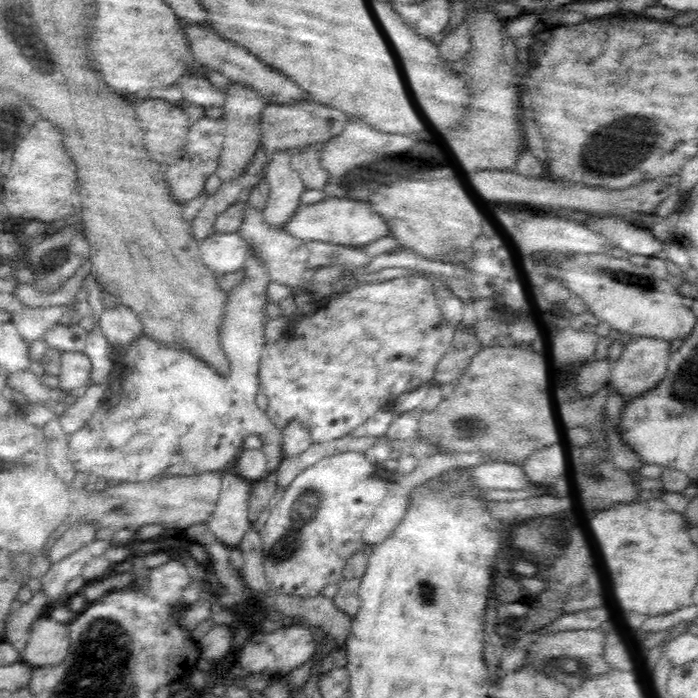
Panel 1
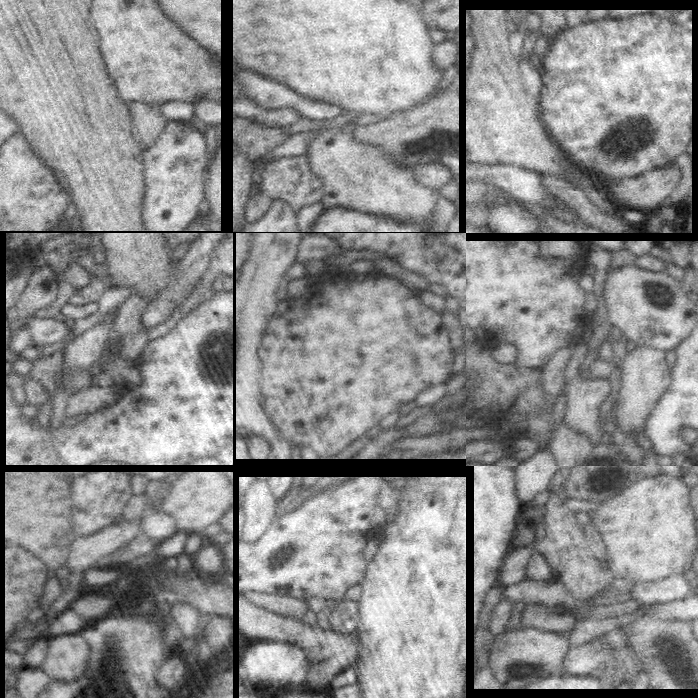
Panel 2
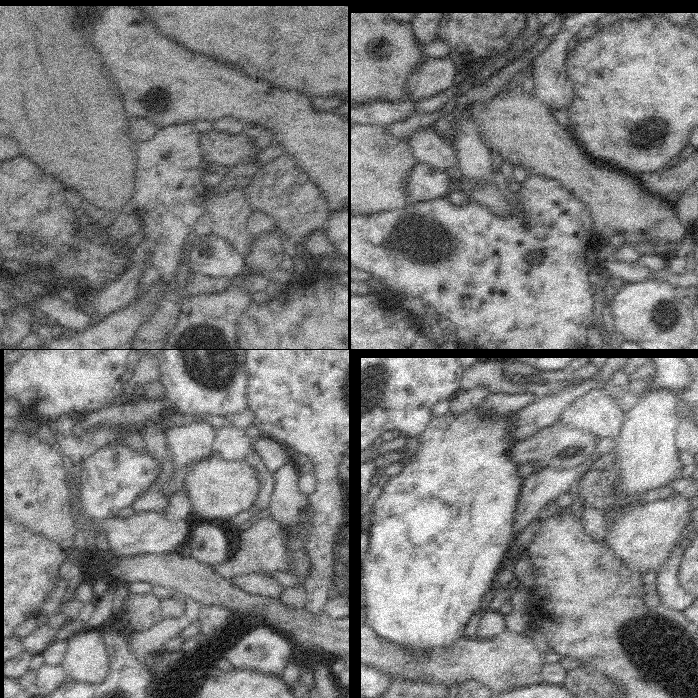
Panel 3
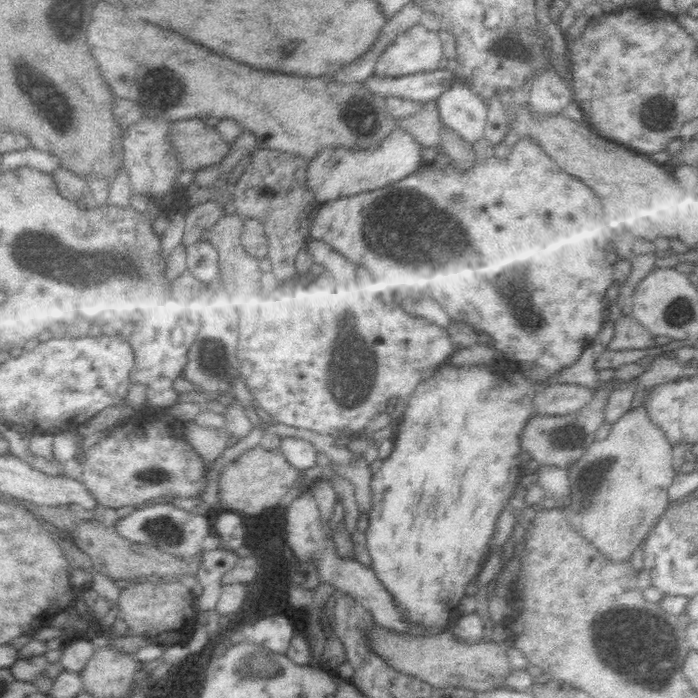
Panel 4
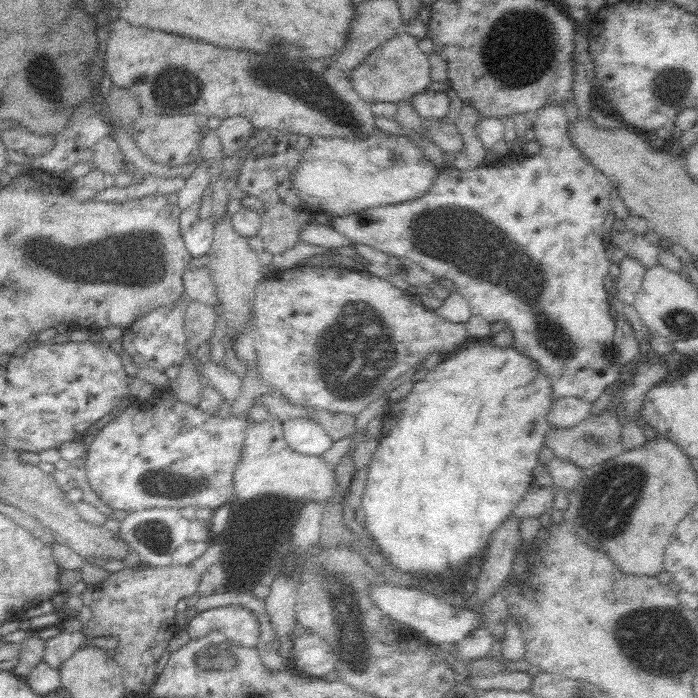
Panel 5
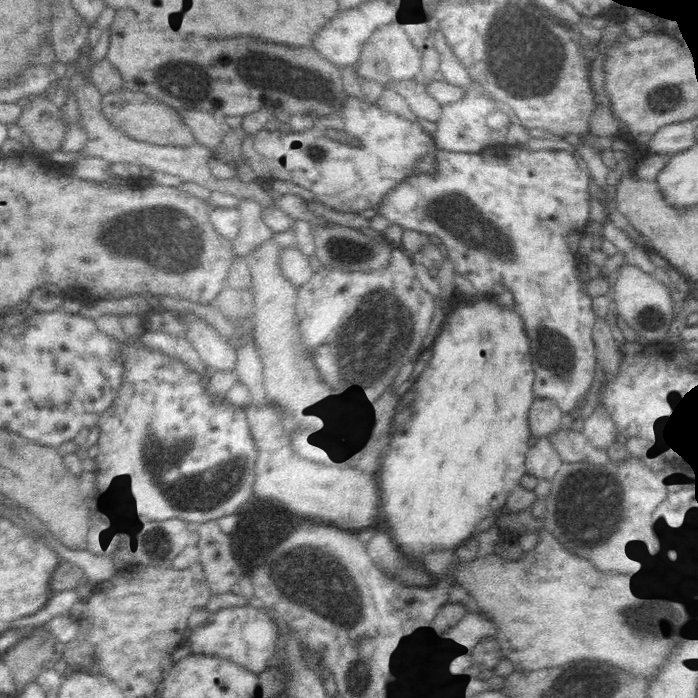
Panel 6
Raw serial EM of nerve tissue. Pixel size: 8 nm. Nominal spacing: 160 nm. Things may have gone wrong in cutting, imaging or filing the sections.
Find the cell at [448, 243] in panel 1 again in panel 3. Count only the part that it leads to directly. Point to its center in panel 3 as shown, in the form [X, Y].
[362, 170]

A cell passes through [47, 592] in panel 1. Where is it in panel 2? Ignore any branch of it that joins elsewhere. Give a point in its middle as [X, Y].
[86, 553]

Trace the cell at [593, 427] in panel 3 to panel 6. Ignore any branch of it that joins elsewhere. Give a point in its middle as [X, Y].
[544, 416]

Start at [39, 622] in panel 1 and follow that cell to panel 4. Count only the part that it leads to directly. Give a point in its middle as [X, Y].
[110, 676]

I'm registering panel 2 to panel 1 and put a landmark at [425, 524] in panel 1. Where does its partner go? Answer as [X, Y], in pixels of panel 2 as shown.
[434, 546]

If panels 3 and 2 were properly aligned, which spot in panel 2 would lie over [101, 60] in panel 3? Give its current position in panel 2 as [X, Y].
[96, 41]

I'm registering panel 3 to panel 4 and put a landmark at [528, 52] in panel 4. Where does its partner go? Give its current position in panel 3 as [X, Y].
[534, 67]

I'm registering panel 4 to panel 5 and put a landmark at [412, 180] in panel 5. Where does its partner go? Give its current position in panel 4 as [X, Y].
[391, 164]

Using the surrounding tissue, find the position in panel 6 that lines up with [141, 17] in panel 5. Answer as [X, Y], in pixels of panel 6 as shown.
[136, 11]

